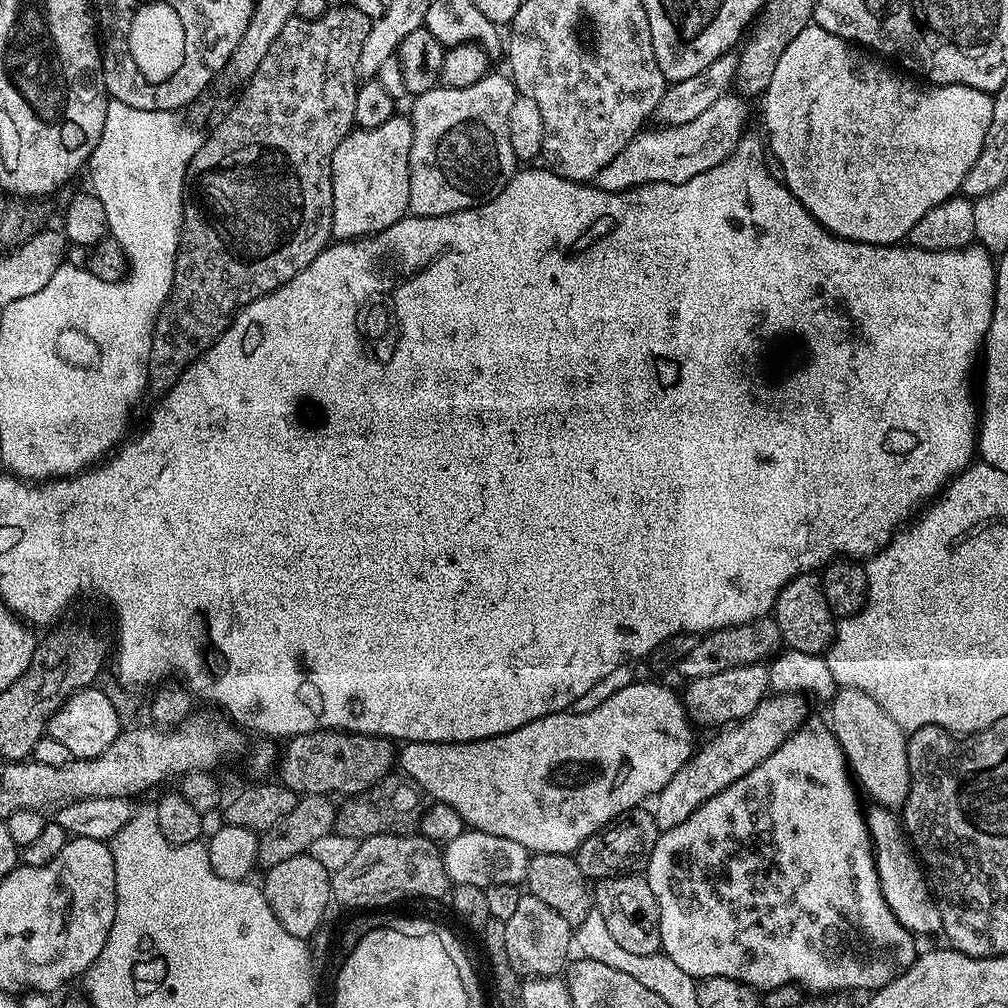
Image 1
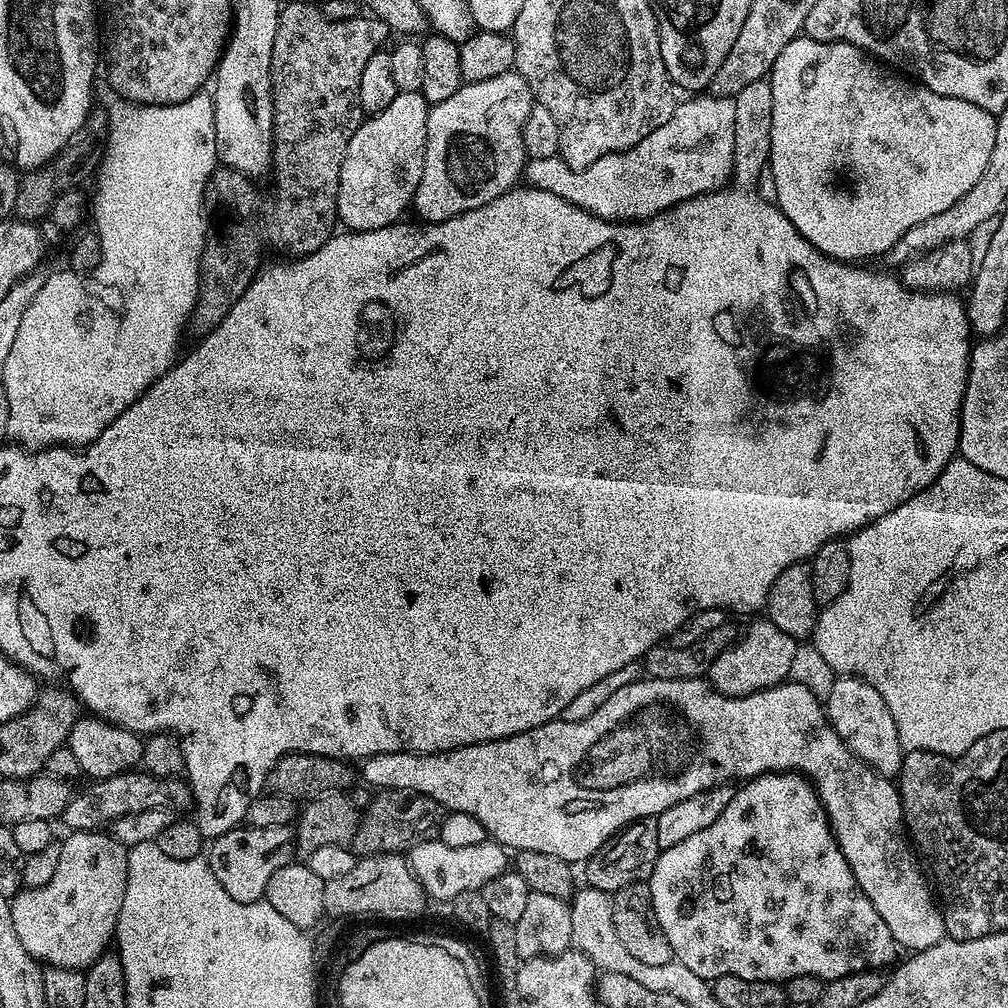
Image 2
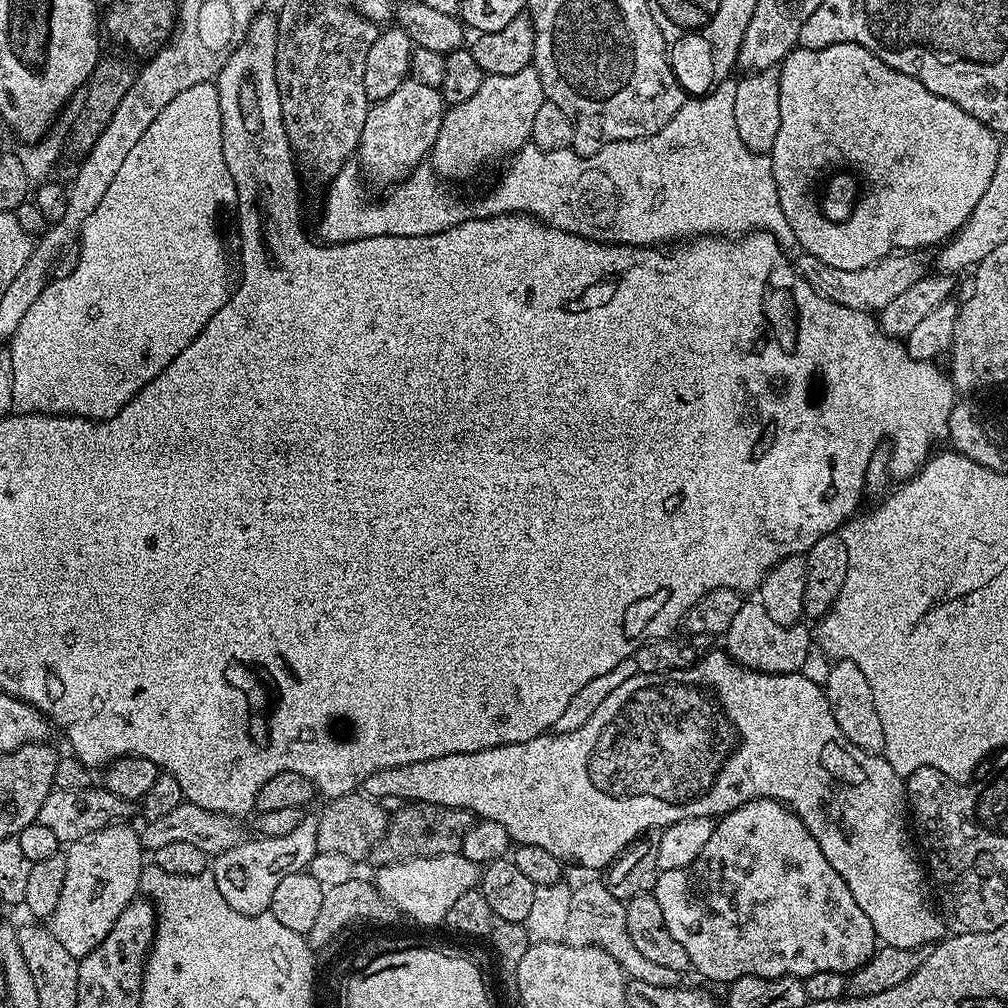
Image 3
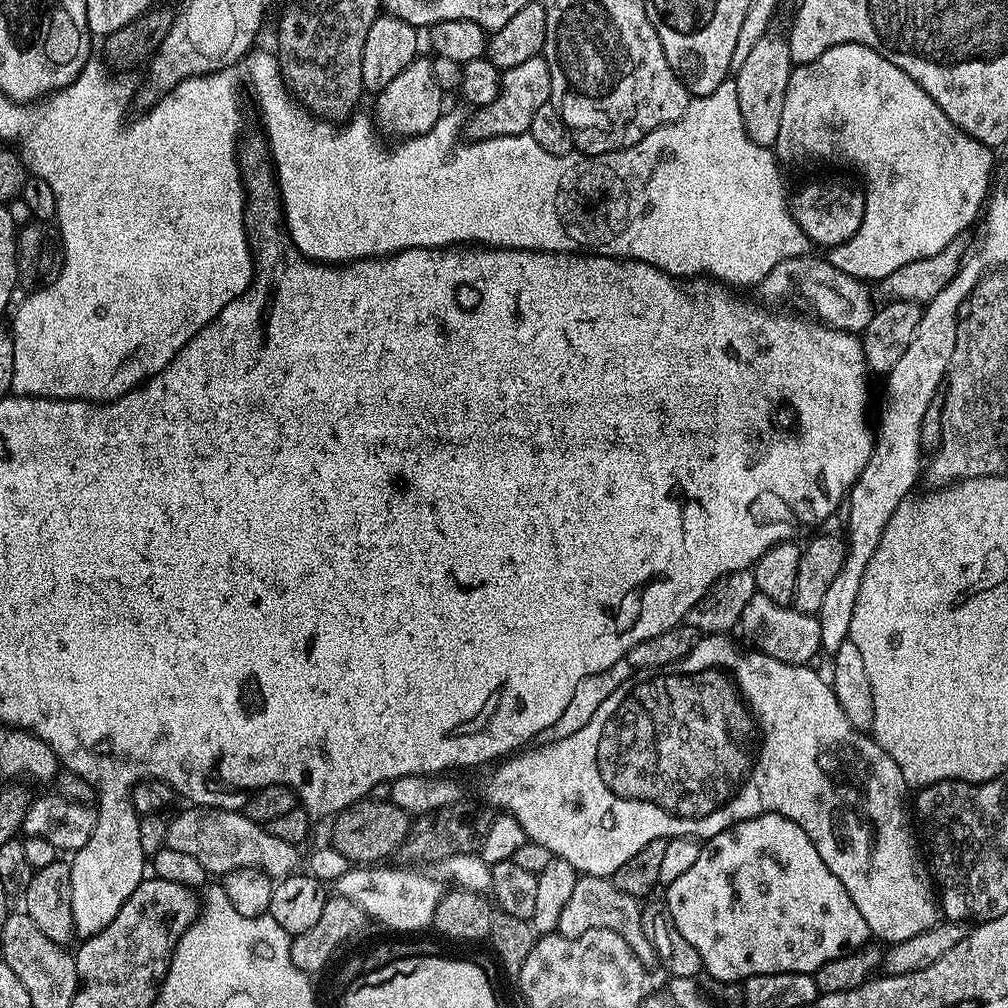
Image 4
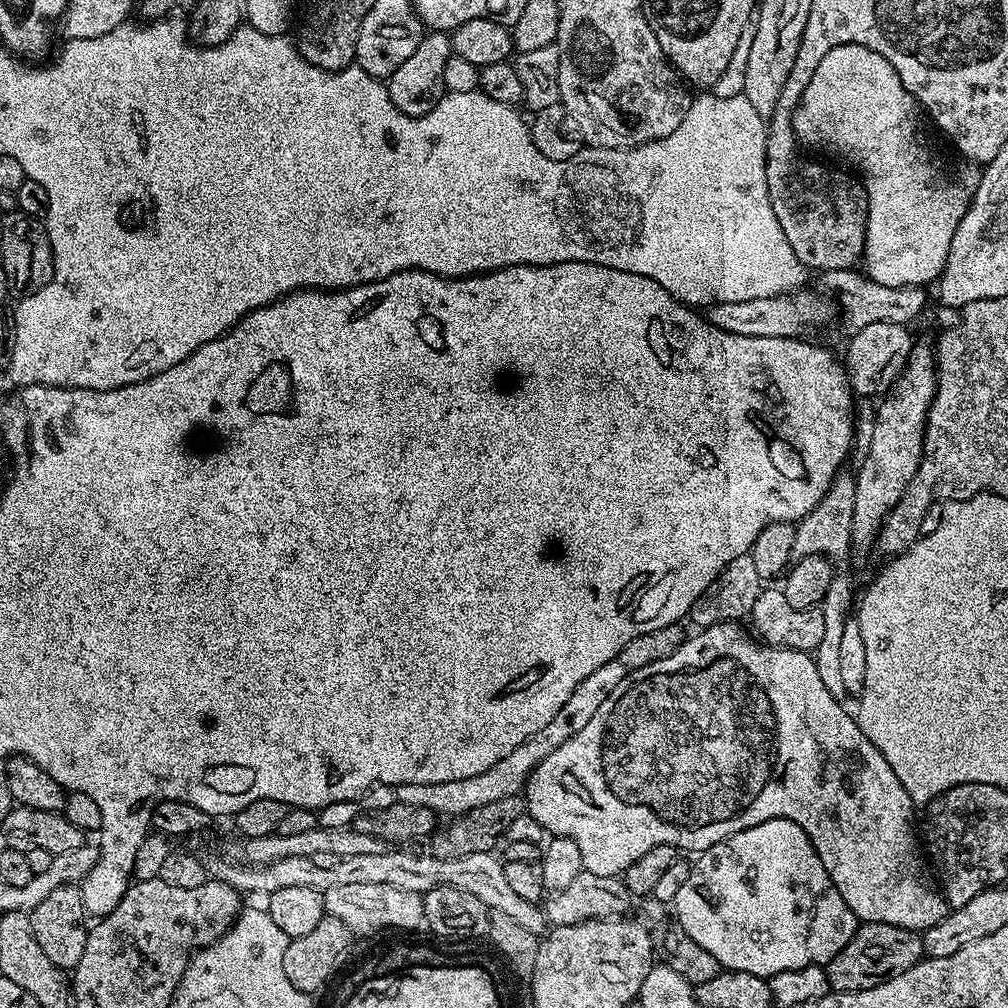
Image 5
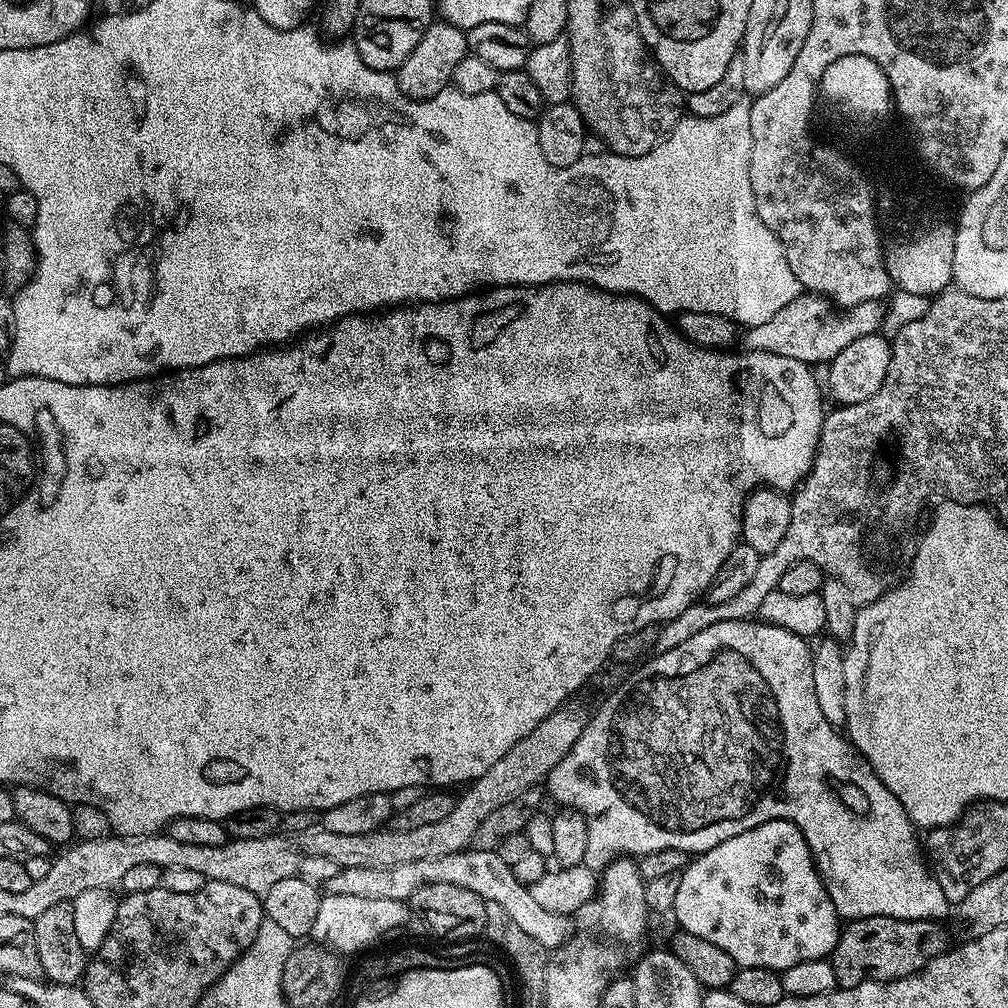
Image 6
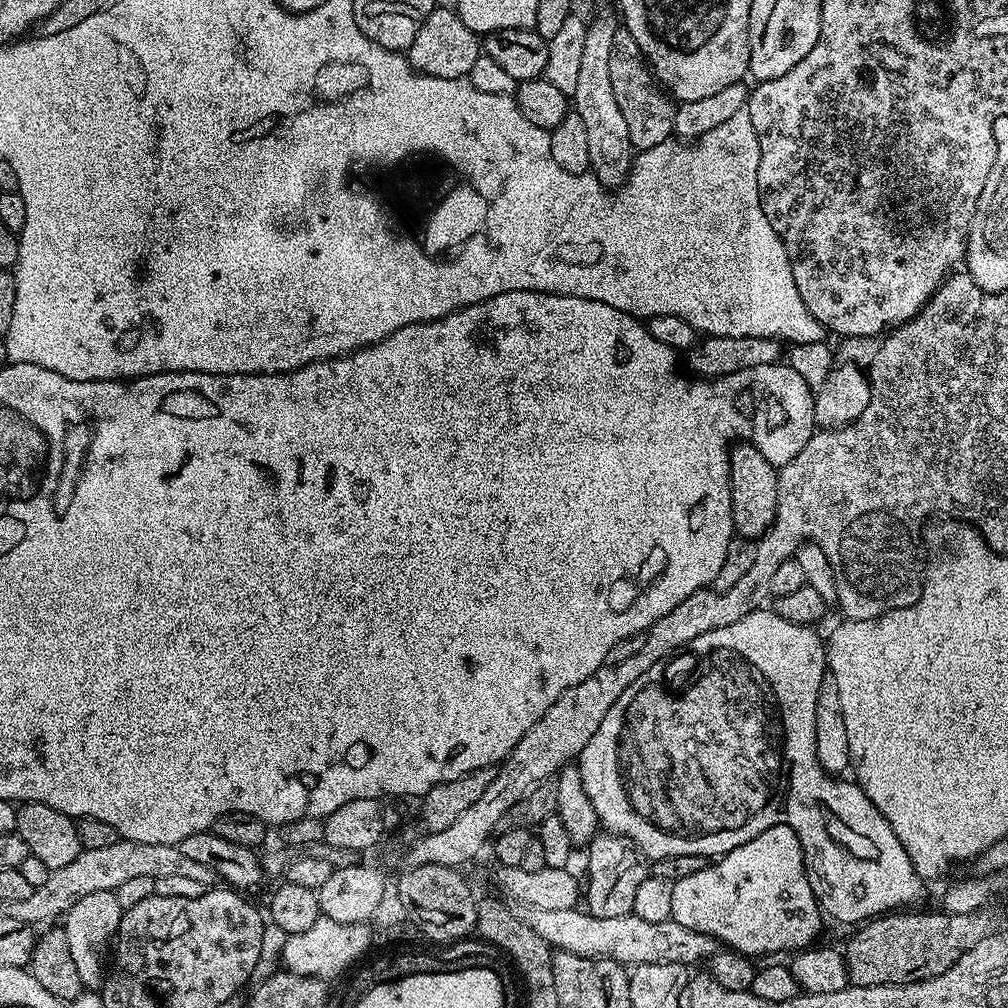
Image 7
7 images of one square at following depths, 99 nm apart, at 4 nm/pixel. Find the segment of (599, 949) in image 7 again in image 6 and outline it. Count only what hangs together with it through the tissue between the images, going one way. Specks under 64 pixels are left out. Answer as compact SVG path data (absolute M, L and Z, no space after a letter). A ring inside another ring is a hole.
M465 850L446 854L446 858L428 858L422 862L408 862L403 863L402 866L389 868L366 866L341 868L338 874L334 874L334 878L328 880L326 892L329 896L350 894L358 898L390 898L408 902L423 884L434 882L446 882L454 886L462 886L462 890L474 890L474 894L482 897L484 903L495 902L502 906L506 913L514 918L515 925L519 926L523 933L530 934L531 938L548 950L562 947L573 935L573 921L567 916L550 914L550 910L544 909L534 899L531 887L520 884L518 878L514 878L512 865L502 862L502 858L498 858L496 852Z

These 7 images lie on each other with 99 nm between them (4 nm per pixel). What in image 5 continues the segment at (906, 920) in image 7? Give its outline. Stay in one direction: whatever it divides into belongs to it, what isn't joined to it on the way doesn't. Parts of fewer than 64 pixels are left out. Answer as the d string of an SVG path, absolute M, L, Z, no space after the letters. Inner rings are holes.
M870 922L869 924L861 923L857 927L854 938L834 954L834 958L826 966L828 973L828 986L831 991L851 994L858 990L870 990L870 986L878 986L914 966L922 958L924 946L921 933L912 932L909 928L902 926L890 926L886 922Z

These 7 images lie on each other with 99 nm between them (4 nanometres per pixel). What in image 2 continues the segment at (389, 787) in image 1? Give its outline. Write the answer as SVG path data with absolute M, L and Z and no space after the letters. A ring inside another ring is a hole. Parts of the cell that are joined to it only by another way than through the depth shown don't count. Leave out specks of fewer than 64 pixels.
M383 790L377 791L373 796L376 797L369 802L368 809L363 809L360 826L356 829L356 836L351 842L351 847L361 857L377 856L383 852L407 853L415 844L420 844L423 840L429 839L437 831L442 819L442 809L430 797L422 796L419 792L385 792Z

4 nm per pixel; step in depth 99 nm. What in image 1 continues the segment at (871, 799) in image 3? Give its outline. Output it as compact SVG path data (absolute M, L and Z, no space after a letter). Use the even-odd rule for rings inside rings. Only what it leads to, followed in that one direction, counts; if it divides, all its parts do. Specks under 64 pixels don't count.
M633 682L625 689L619 690L602 702L600 706L590 710L589 713L576 713L571 710L555 712L549 716L538 718L526 726L513 732L507 732L494 738L485 740L471 740L461 744L435 744L434 742L405 743L398 752L399 767L404 767L403 775L411 780L425 797L431 798L437 804L454 806L458 814L464 819L469 829L486 834L498 834L498 838L510 838L510 842L518 842L526 846L530 854L545 852L546 854L574 854L600 828L604 828L612 820L617 820L623 812L632 808L639 808L645 803L644 799L655 797L657 792L664 789L666 784L682 770L682 766L692 757L694 743L692 744L693 721L688 715L688 709L679 695L676 696L664 684L639 684ZM872 806L872 809L867 809L866 819L886 906L890 906L894 918L898 918L898 922L902 922L902 926L917 937L939 933L942 929L940 907L936 904L930 881L904 830L901 817L893 809Z

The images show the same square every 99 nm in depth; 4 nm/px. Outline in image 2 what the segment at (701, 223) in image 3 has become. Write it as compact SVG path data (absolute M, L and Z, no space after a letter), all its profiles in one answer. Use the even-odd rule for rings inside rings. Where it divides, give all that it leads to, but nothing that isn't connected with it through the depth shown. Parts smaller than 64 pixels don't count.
M696 94L693 100L681 99L674 114L658 130L646 134L642 142L621 152L611 152L598 162L590 162L588 168L572 168L561 156L529 159L526 164L526 180L531 187L541 188L574 206L586 209L603 220L631 222L649 220L667 208L686 202L705 192L715 192L732 180L732 163L736 157L736 131L734 110L736 101L731 96Z

